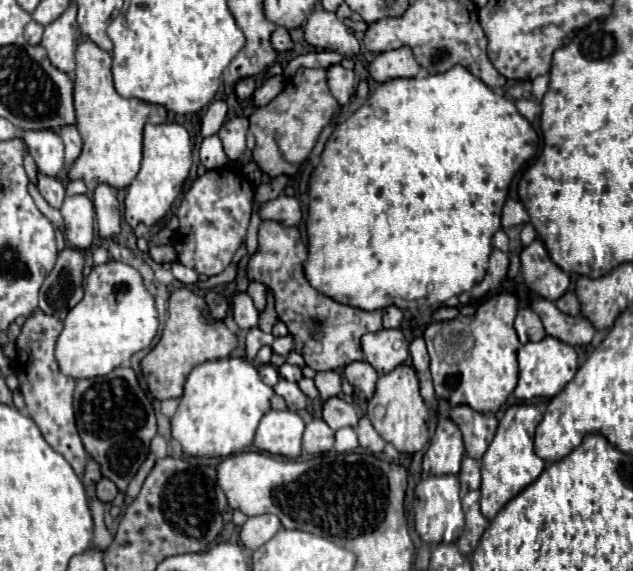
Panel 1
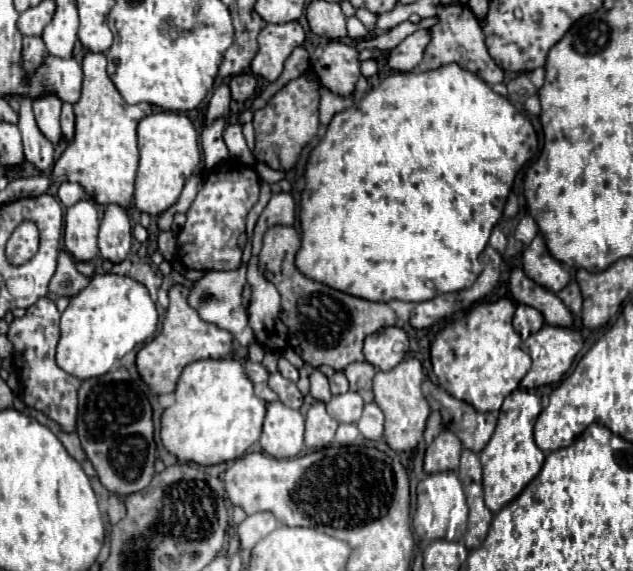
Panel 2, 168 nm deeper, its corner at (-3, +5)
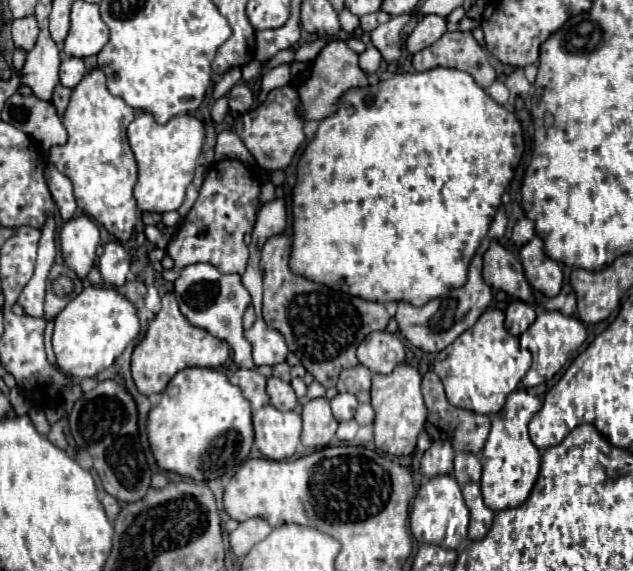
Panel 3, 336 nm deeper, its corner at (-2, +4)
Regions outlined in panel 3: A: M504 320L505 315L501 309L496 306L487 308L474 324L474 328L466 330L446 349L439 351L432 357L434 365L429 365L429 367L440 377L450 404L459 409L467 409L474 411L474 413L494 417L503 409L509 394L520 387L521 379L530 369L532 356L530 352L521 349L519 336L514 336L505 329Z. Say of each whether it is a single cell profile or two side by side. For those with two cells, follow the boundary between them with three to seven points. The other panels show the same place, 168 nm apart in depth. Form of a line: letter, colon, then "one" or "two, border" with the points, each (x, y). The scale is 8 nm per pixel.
A: one

